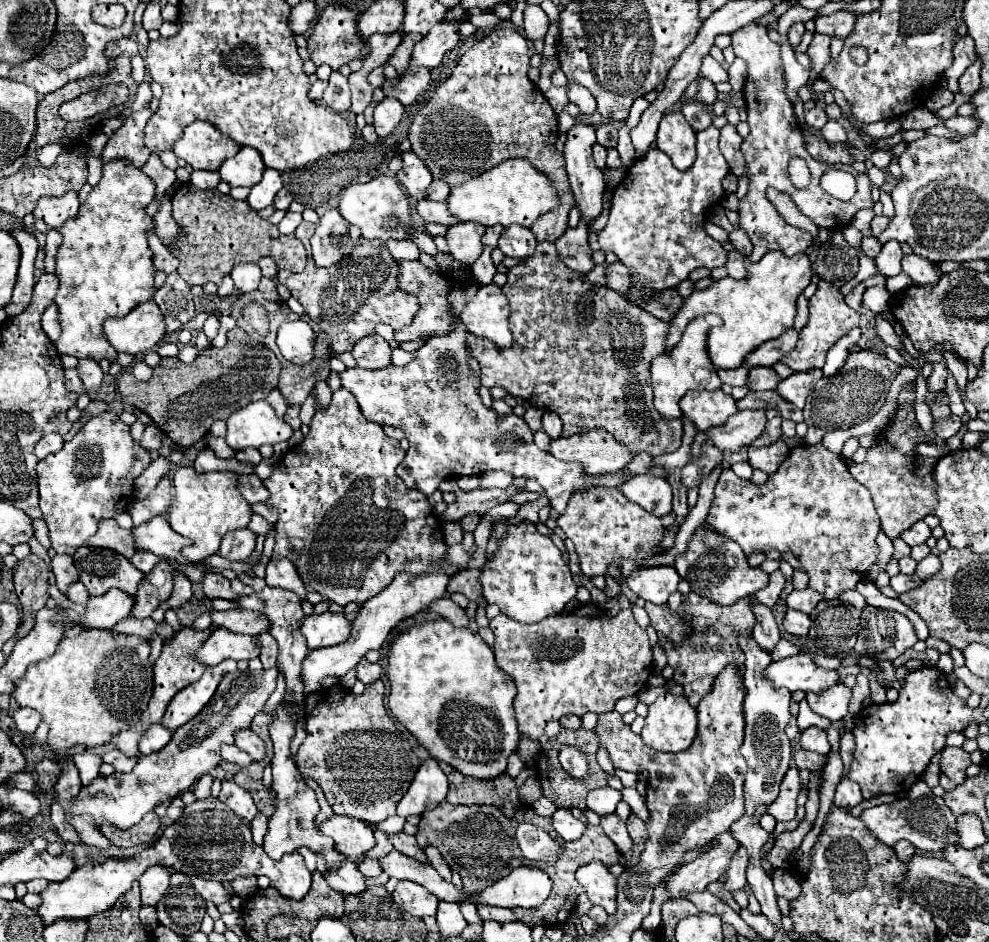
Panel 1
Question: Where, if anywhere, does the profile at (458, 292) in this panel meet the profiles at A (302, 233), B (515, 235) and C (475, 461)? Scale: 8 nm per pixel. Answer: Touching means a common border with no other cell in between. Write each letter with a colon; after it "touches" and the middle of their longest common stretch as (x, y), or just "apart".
A: touches (407, 293)
B: apart
C: touches (439, 335)

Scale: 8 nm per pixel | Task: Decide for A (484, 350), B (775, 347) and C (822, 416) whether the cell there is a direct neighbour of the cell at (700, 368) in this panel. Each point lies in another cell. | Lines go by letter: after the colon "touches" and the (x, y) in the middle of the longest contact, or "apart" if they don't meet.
A: touches (652, 390)
B: apart
C: apart

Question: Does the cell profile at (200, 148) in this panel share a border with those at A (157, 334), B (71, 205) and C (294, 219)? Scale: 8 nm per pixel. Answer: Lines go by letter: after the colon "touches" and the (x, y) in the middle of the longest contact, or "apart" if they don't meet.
A: apart
B: apart
C: apart

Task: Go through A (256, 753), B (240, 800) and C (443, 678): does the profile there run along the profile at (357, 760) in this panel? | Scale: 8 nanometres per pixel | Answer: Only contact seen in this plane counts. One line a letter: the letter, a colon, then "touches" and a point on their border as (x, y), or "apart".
A: apart
B: apart
C: touches (408, 786)

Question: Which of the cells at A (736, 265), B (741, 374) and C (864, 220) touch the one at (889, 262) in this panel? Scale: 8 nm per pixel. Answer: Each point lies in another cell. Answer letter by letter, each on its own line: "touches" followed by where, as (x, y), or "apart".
A: apart
B: apart
C: apart

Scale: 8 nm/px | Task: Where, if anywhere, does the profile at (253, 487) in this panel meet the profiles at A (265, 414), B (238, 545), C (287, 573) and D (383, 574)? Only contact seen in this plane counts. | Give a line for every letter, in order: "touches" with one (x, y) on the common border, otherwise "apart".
A: apart
B: apart
C: apart
D: touches (266, 490)

